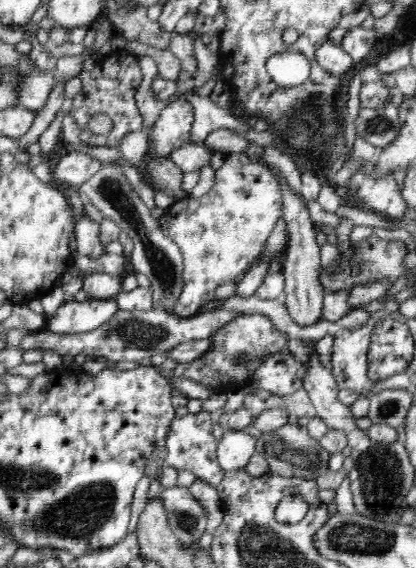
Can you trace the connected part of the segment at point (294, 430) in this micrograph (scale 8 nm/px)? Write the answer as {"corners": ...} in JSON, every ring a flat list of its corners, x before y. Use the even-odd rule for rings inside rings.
{"corners":[[284,424,272,433,262,433,256,444,256,453,259,453,268,462,270,472,288,480,303,478,316,480,329,471,330,453,321,447,319,441,314,440,306,427,295,424]]}

